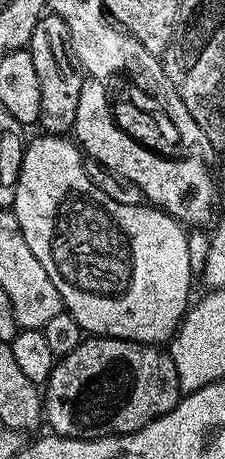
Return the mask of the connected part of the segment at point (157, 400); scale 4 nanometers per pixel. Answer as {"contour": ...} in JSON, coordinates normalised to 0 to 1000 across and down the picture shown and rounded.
{"contour":[[[440,732],[378,734],[338,758],[289,780],[262,782],[236,797],[209,832],[187,841],[187,902],[204,913],[236,948],[271,954],[489,954],[507,946],[573,946],[600,937],[627,937],[649,924],[667,924],[689,911],[716,911],[729,902],[751,902],[764,891],[796,880],[809,852],[791,837],[791,810],[773,802],[773,784],[742,760],[693,749],[627,749],[618,745],[569,745],[556,736],[453,736]]]}

